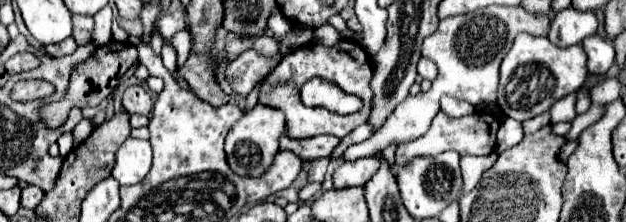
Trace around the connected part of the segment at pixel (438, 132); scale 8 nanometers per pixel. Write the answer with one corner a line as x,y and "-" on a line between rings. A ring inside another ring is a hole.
438,112
432,120
430,130
410,142
402,142
396,150
396,164
398,166
406,166
408,162
412,162
418,156
438,156
444,150
456,150
460,156
466,154
474,154
474,156
484,156
490,154
496,146
496,132
498,132
500,122
494,116
488,114
470,114
466,118
450,118
442,112

